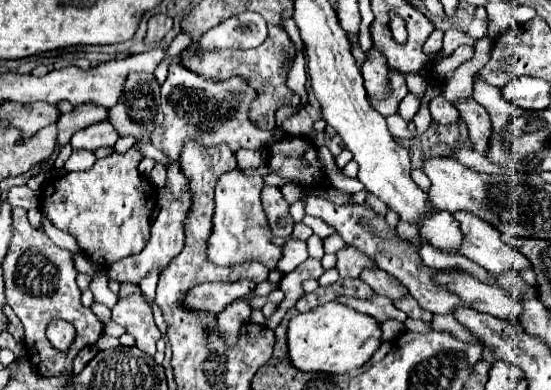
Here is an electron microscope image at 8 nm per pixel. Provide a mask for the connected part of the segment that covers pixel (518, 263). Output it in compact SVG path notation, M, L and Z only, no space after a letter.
M454 214L454 218L460 222L460 228L466 236L464 250L460 250L462 256L474 260L494 274L504 274L508 270L522 272L532 268L528 258L518 254L512 246L504 244L500 240L500 232L488 226L488 222L482 222L472 214Z

